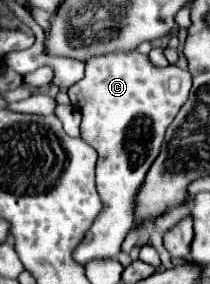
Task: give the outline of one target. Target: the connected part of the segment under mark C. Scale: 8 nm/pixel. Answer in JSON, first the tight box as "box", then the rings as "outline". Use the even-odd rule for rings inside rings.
{"box":[68,53,192,265],"outline":[[[108,53],[86,61],[86,75],[68,89],[72,105],[80,107],[80,137],[96,149],[96,189],[106,209],[96,217],[72,257],[80,265],[94,259],[110,259],[120,251],[134,219],[134,197],[160,153],[160,143],[170,121],[184,105],[192,87],[188,71],[168,65],[158,69],[146,55]]]}

